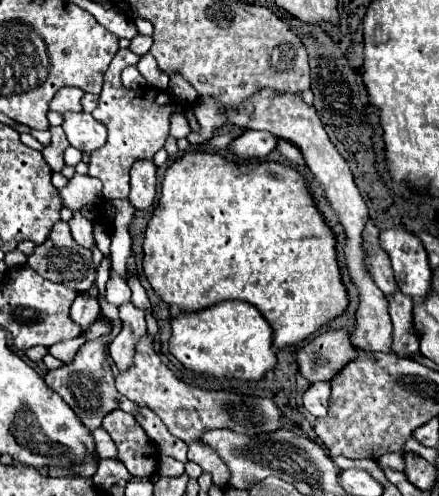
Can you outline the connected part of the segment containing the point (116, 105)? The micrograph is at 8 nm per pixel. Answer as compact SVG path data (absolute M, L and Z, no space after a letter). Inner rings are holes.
M120 49L106 75L104 75L104 87L100 93L100 103L94 109L94 117L100 119L108 127L108 141L102 149L94 151L90 155L90 177L98 177L104 183L104 199L122 199L130 193L130 167L138 159L152 159L158 149L164 147L164 141L170 133L170 115L174 113L174 101L166 101L164 105L156 101L156 97L162 93L152 87L144 87L138 91L130 91L122 85L120 73L124 67L136 65L140 56L130 49Z

